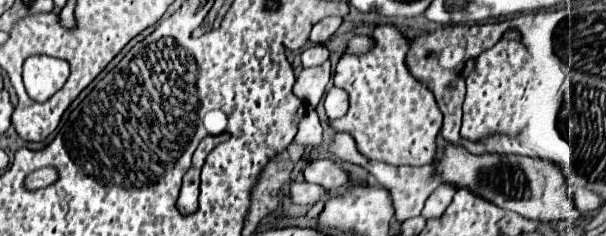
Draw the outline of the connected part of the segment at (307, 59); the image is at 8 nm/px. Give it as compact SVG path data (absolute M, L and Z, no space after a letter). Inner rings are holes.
M313 45L313 47L307 47L303 53L301 53L301 65L303 67L315 67L315 65L321 65L329 59L329 51L325 45Z

